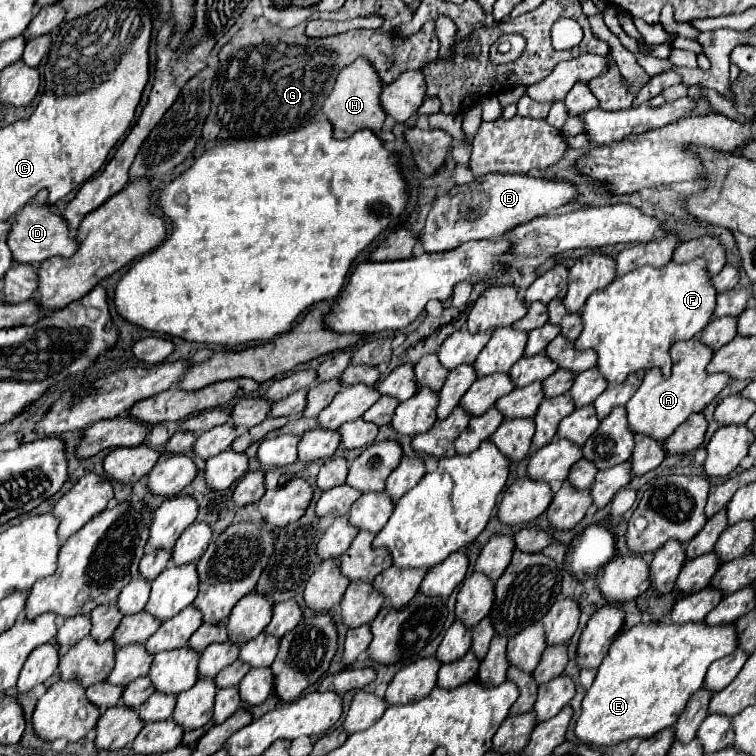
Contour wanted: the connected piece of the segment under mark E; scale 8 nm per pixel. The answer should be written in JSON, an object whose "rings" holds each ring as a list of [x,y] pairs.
{"rings":[[[639,623],[619,635],[597,669],[591,689],[583,697],[583,709],[575,735],[585,745],[613,747],[633,737],[653,737],[671,727],[687,699],[703,685],[709,665],[735,651],[735,625],[709,627],[701,623]]]}

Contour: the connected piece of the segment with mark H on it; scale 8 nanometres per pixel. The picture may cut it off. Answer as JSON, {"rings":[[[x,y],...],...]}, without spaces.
{"rings":[[[361,57],[361,59],[353,61],[351,65],[347,65],[337,75],[335,87],[333,87],[331,95],[325,99],[323,109],[321,109],[323,115],[333,123],[333,135],[337,139],[345,139],[345,137],[353,135],[357,129],[367,127],[367,129],[373,129],[381,141],[393,141],[393,133],[383,129],[387,113],[381,107],[381,91],[383,91],[383,83],[371,61]]]}

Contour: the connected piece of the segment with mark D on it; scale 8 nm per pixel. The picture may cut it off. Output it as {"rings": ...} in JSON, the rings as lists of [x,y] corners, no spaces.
{"rings":[[[39,191],[33,197],[33,201],[15,215],[15,223],[9,235],[9,245],[11,245],[15,263],[41,265],[49,257],[55,257],[55,255],[71,257],[77,251],[77,239],[71,235],[67,227],[67,219],[59,213],[53,213],[51,205],[47,205],[47,197],[49,197],[47,191]]]}

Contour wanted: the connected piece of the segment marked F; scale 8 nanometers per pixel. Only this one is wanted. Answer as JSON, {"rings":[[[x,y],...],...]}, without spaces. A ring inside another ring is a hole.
{"rings":[[[693,259],[691,263],[677,265],[677,263],[667,263],[661,269],[653,267],[639,267],[613,283],[609,283],[603,291],[593,293],[583,311],[581,311],[581,321],[583,321],[583,331],[575,341],[575,347],[585,351],[585,349],[595,349],[597,351],[597,369],[599,373],[609,381],[609,383],[623,383],[631,373],[637,371],[649,371],[653,367],[661,369],[663,377],[667,379],[667,351],[675,341],[685,341],[697,335],[713,315],[715,307],[715,289],[711,287],[711,277],[705,271],[703,259]]]}

